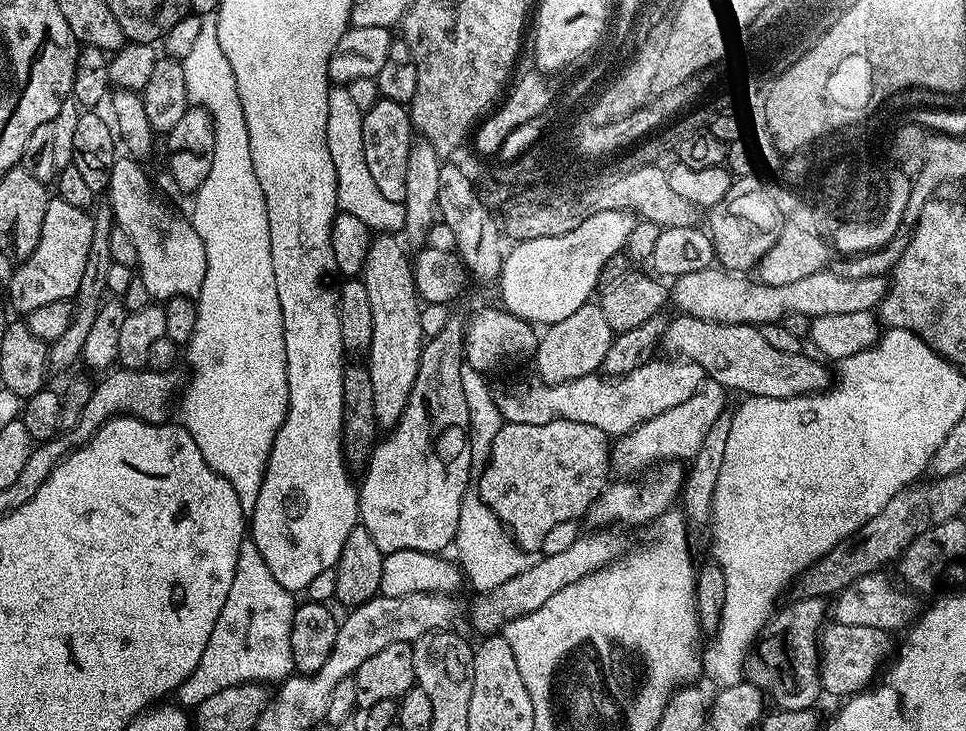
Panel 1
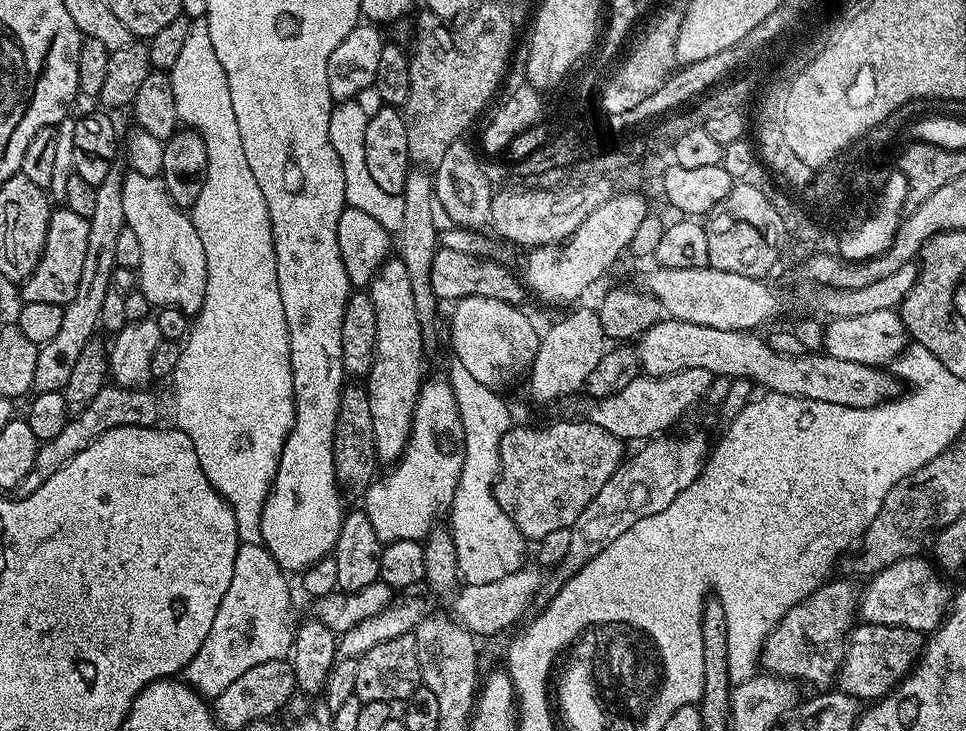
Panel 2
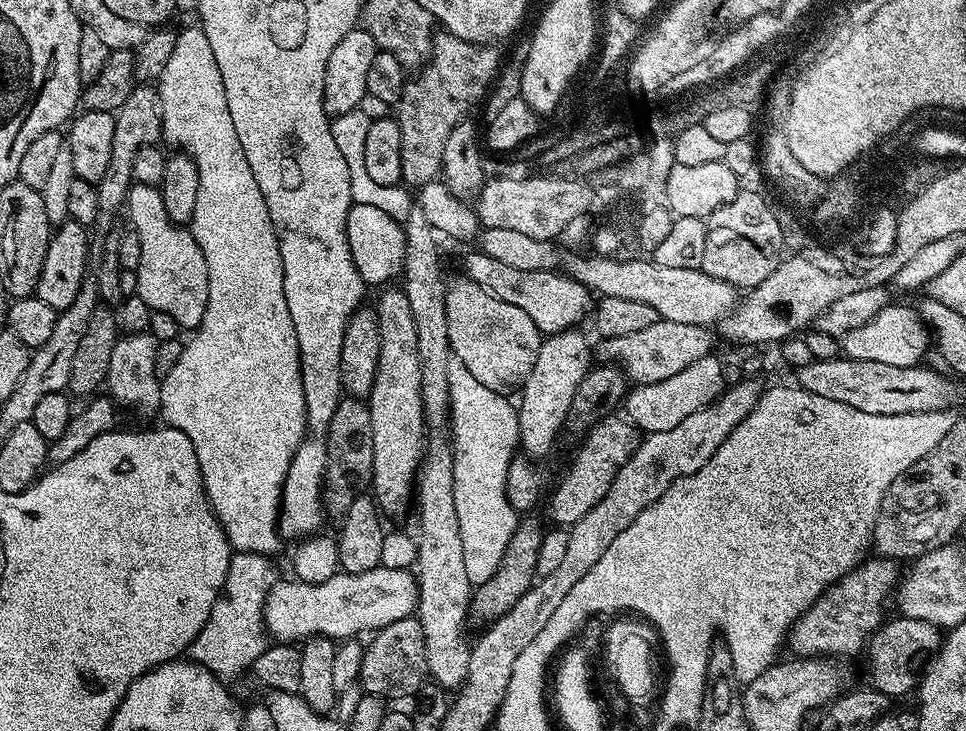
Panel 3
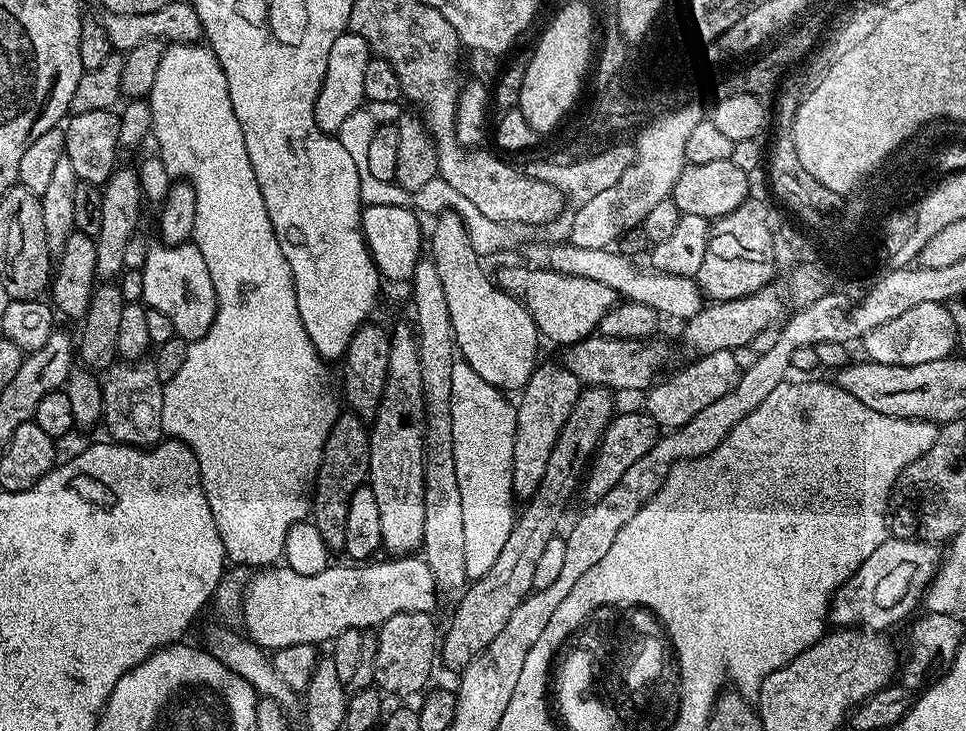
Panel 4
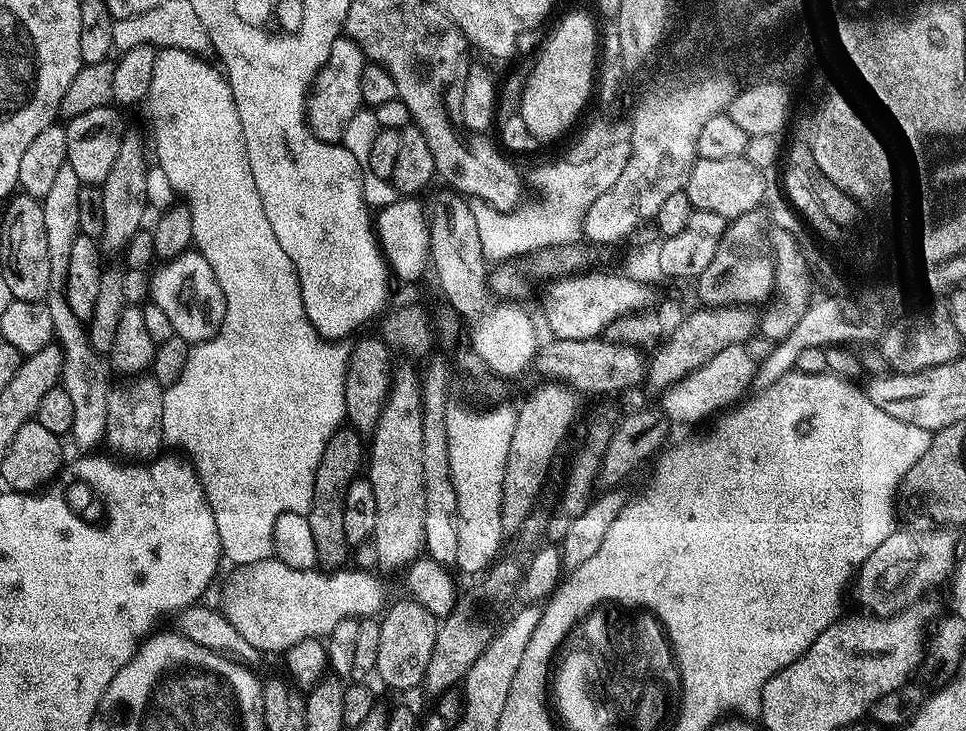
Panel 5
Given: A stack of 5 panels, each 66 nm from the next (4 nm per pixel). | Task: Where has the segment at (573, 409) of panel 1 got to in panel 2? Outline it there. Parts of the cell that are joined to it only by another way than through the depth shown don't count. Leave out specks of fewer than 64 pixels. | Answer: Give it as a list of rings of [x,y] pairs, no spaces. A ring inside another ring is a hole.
[[[697,368],[675,372],[669,376],[641,374],[613,396],[592,402],[586,416],[593,424],[602,426],[604,430],[610,430],[620,440],[644,442],[667,433],[669,431],[667,428],[676,423],[687,408],[694,407],[700,399],[703,401],[713,379],[711,372]]]

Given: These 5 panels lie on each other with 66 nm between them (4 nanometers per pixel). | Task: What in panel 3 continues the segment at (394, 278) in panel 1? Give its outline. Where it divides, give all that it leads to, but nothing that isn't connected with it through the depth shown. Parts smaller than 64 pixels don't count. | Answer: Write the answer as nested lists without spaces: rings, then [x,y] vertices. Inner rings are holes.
[[[385,287],[380,301],[374,304],[380,327],[380,353],[378,374],[372,393],[366,397],[370,410],[370,426],[374,426],[374,466],[372,467],[371,495],[385,517],[400,516],[414,500],[414,485],[424,458],[426,425],[422,406],[422,366],[418,362],[418,329],[414,326],[414,314],[410,314],[410,301],[406,299],[403,287]]]

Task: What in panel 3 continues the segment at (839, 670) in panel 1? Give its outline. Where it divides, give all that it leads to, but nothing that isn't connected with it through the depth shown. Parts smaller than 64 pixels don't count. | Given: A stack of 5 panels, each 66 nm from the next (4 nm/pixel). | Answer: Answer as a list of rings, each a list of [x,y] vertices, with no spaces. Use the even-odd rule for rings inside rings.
[[[897,615],[895,619],[885,619],[884,623],[866,641],[867,683],[889,698],[904,696],[908,691],[909,695],[913,691],[914,676],[912,680],[912,672],[919,673],[939,652],[942,643],[942,630],[938,625],[930,622],[918,622],[914,618],[906,618],[901,615]]]

